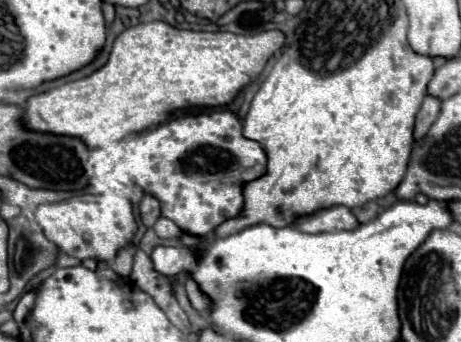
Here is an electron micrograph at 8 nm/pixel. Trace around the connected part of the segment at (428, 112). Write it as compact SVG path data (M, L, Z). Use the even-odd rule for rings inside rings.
M428 94L428 96L424 98L422 108L420 108L418 116L416 116L416 132L414 132L414 138L416 138L416 140L422 138L422 136L428 132L428 128L432 126L432 122L438 118L440 104L442 104L442 100L436 98L436 96L430 96L430 94Z

